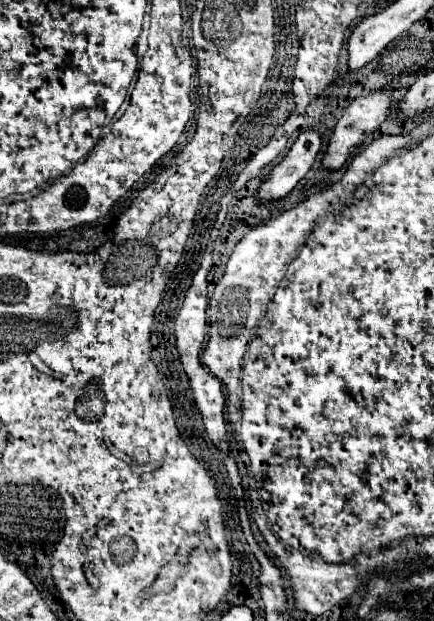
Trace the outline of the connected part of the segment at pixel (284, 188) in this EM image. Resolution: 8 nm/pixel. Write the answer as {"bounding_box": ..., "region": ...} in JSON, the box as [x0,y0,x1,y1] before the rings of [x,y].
{"bounding_box":[258,128,322,202],"region":[[[306,128],[296,138],[296,142],[290,148],[290,152],[286,154],[286,158],[264,178],[264,182],[258,190],[258,198],[262,202],[284,198],[314,166],[320,148],[322,148],[322,138],[320,138],[318,130]]]}

